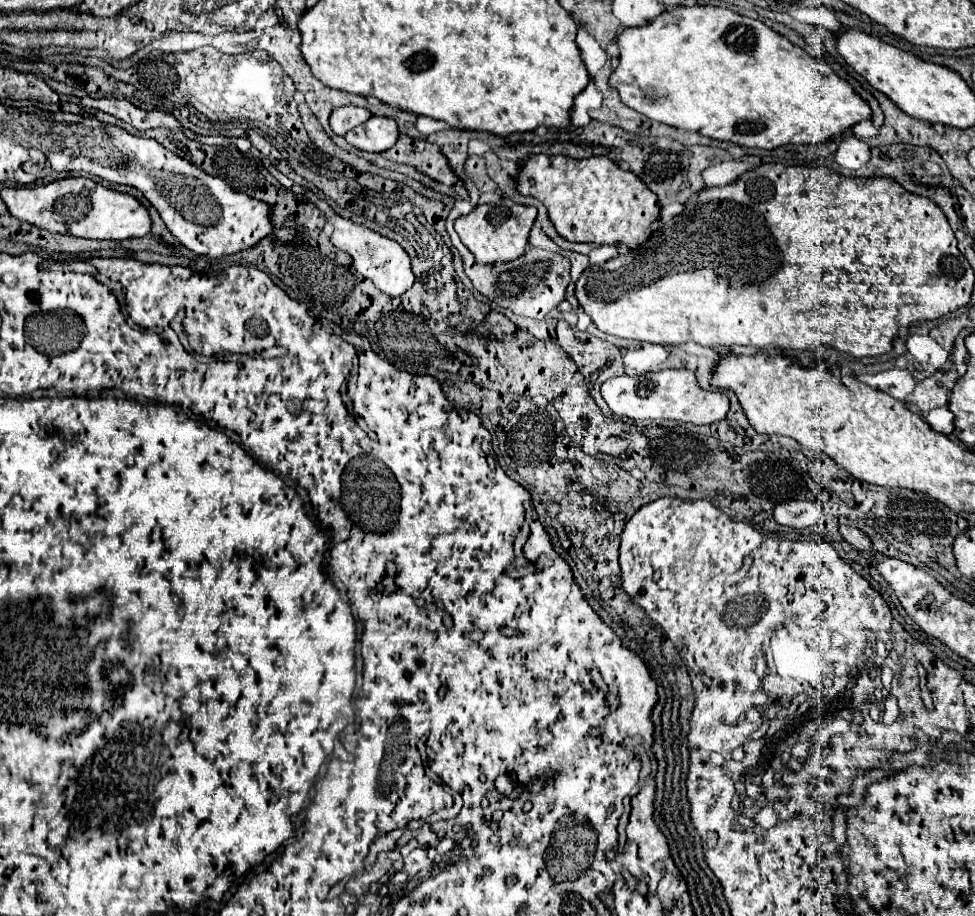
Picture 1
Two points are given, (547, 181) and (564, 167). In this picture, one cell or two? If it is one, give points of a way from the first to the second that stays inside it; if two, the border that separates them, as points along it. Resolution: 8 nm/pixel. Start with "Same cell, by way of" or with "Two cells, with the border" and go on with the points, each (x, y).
Same cell, by way of (556, 175)

